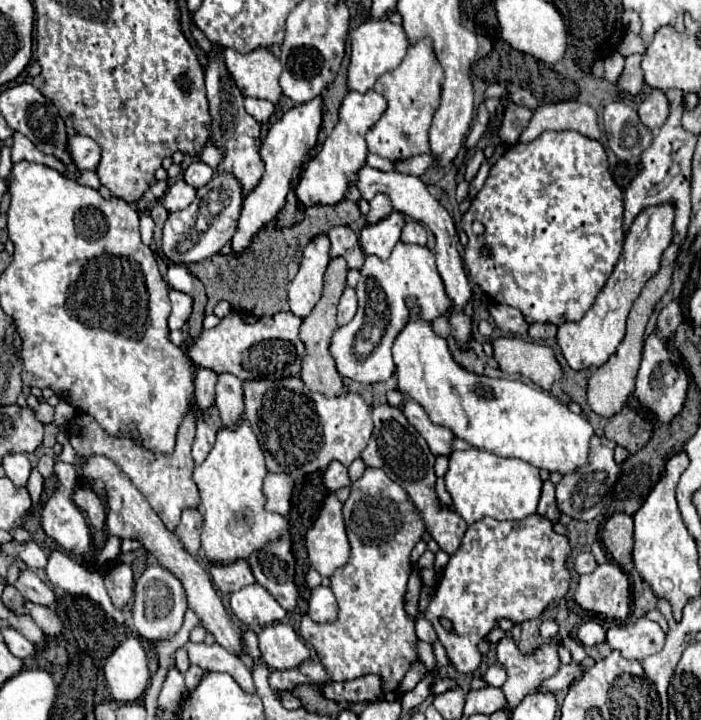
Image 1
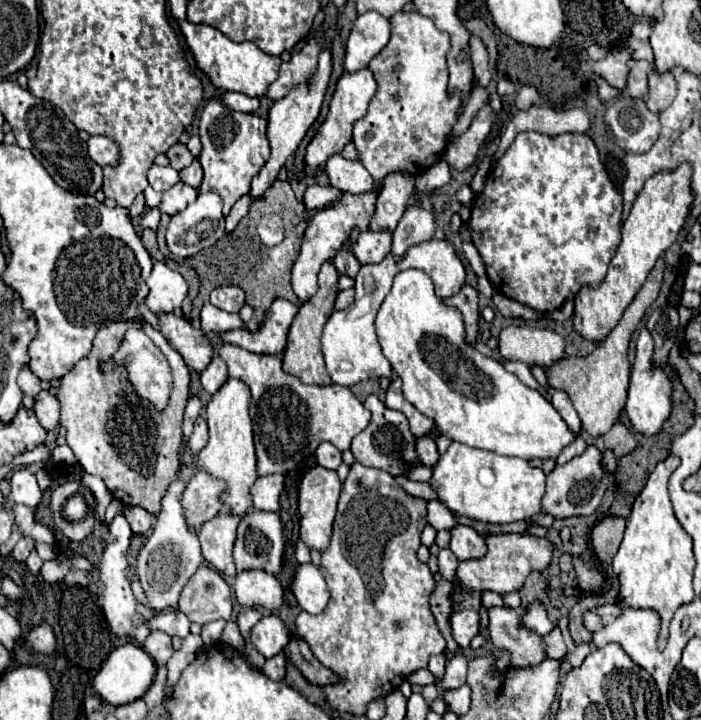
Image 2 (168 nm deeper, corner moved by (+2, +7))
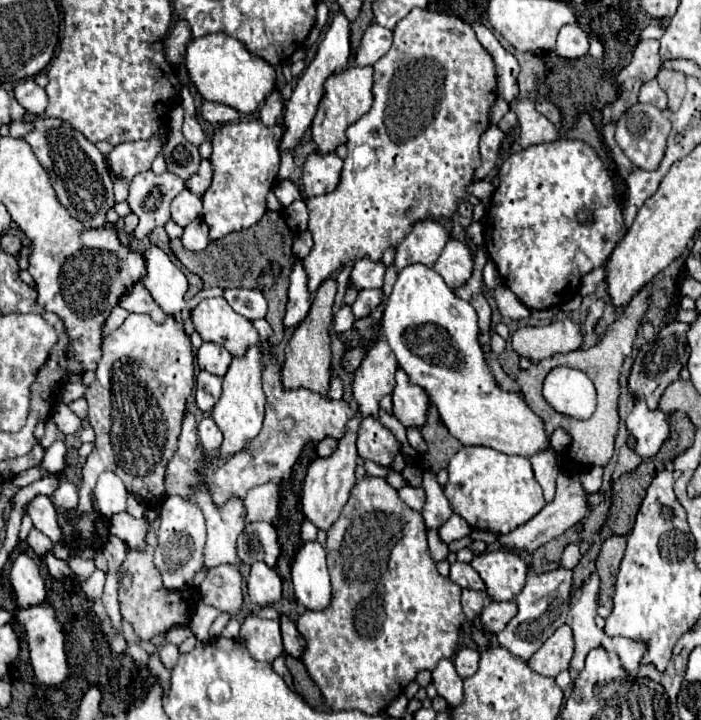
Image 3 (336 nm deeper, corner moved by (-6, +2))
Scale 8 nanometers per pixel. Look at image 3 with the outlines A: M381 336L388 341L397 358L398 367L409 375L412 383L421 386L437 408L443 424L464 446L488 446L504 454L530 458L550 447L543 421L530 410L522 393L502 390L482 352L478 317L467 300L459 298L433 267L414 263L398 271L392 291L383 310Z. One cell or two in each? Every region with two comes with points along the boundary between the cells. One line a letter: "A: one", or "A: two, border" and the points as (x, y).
A: one

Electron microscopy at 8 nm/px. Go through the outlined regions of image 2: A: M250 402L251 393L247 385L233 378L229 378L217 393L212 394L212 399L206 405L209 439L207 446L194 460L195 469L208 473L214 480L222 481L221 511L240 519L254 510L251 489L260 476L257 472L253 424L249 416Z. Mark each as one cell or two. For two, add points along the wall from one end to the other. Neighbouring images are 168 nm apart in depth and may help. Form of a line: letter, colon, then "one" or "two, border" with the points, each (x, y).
A: one

